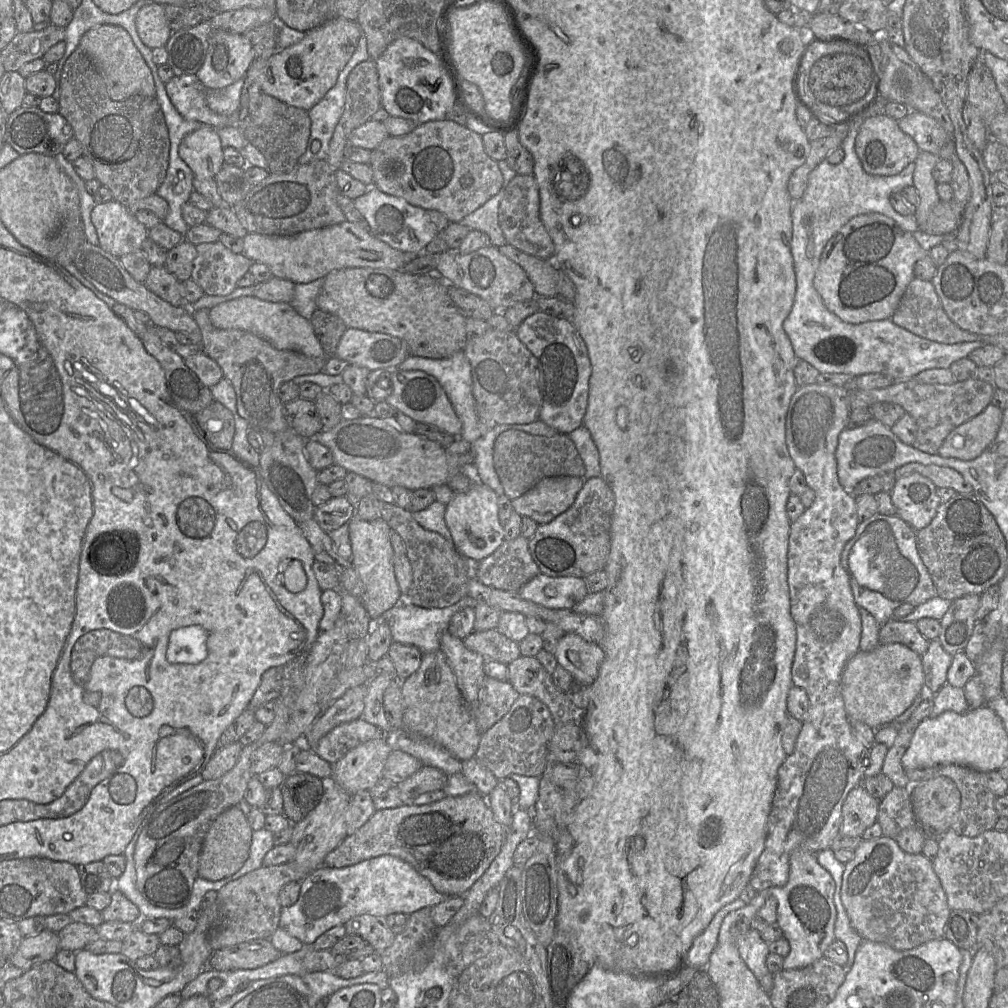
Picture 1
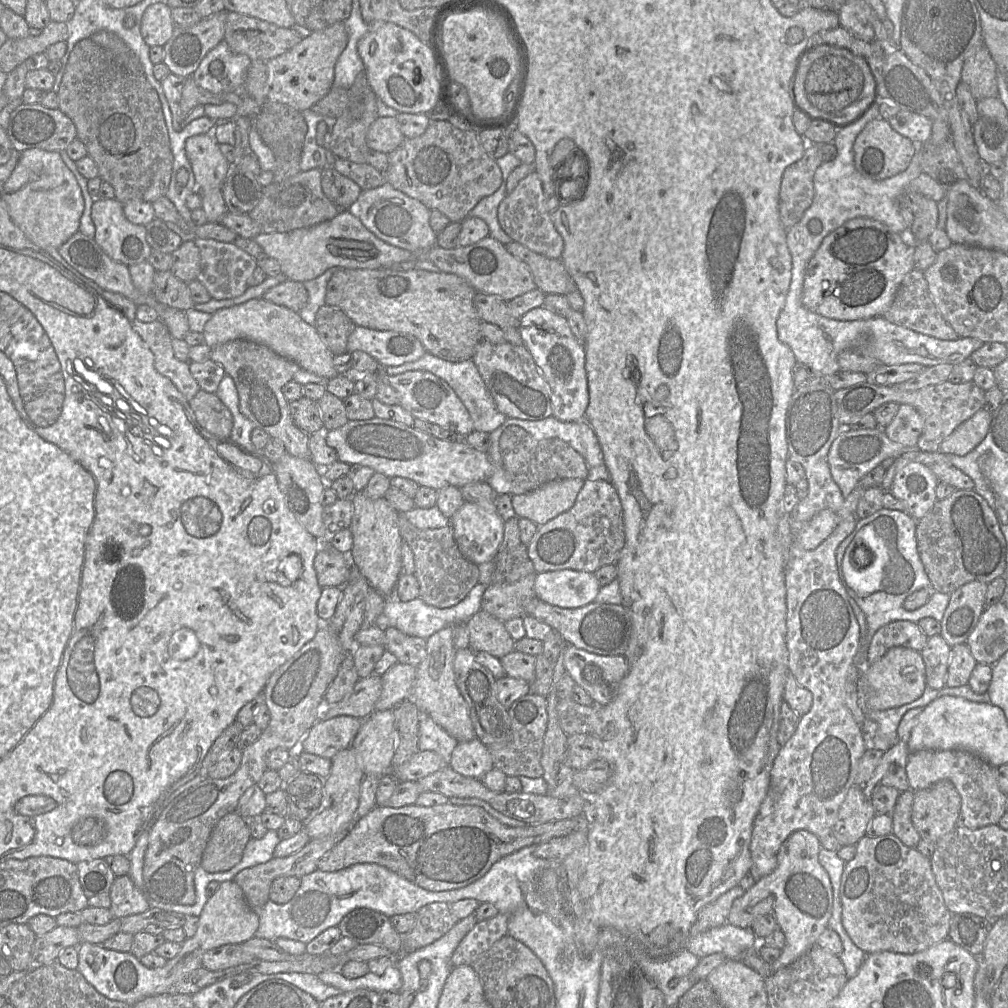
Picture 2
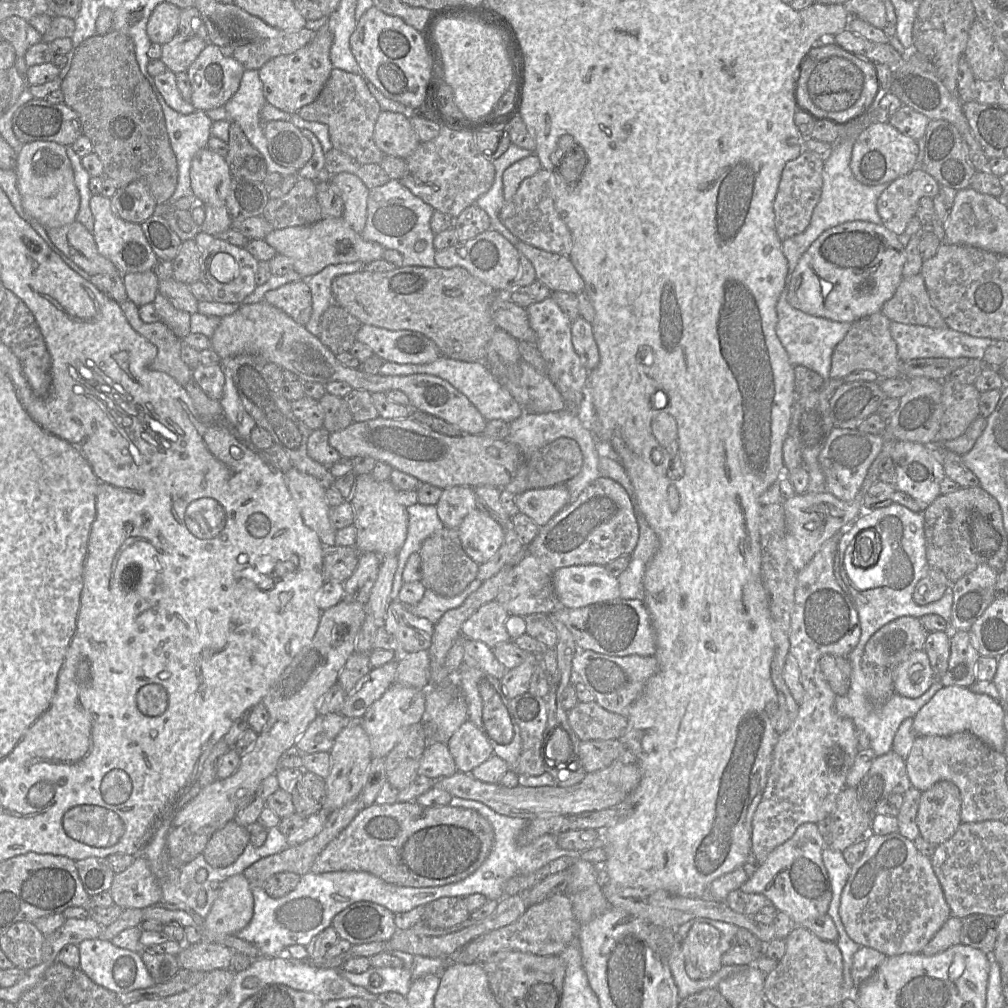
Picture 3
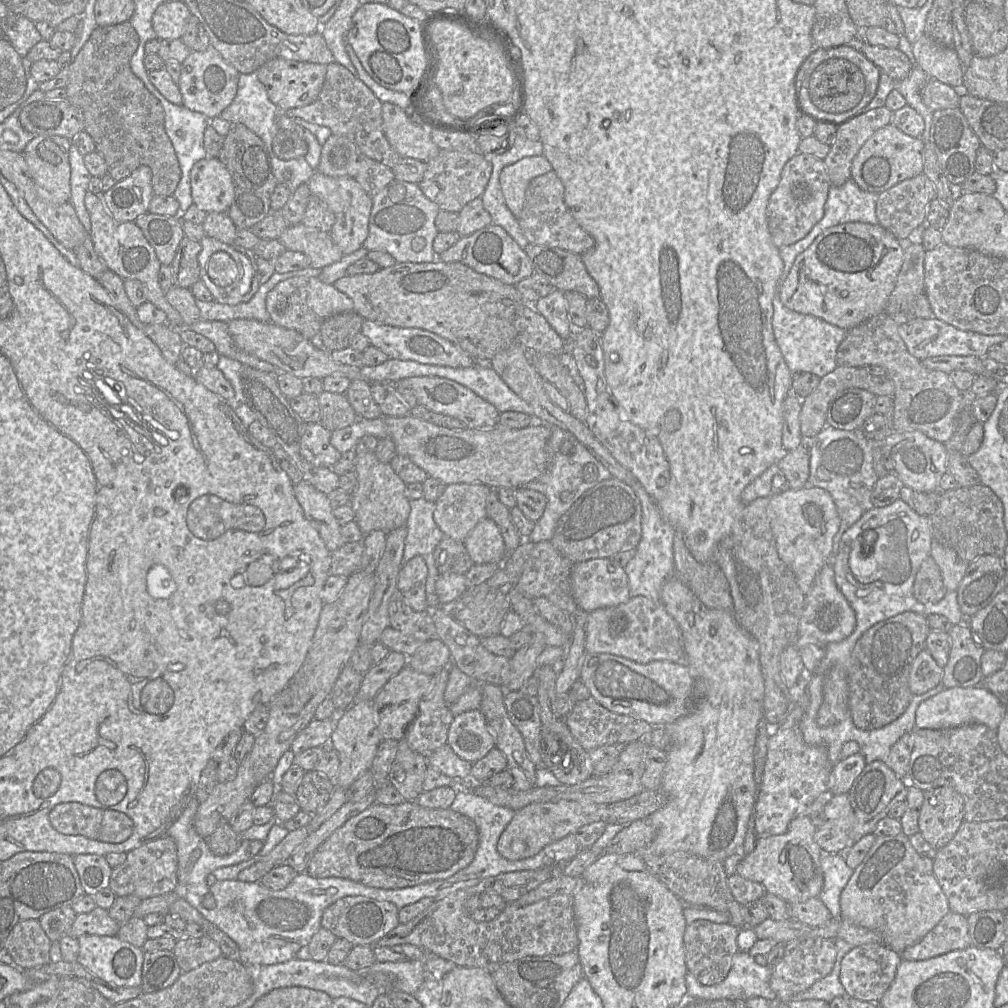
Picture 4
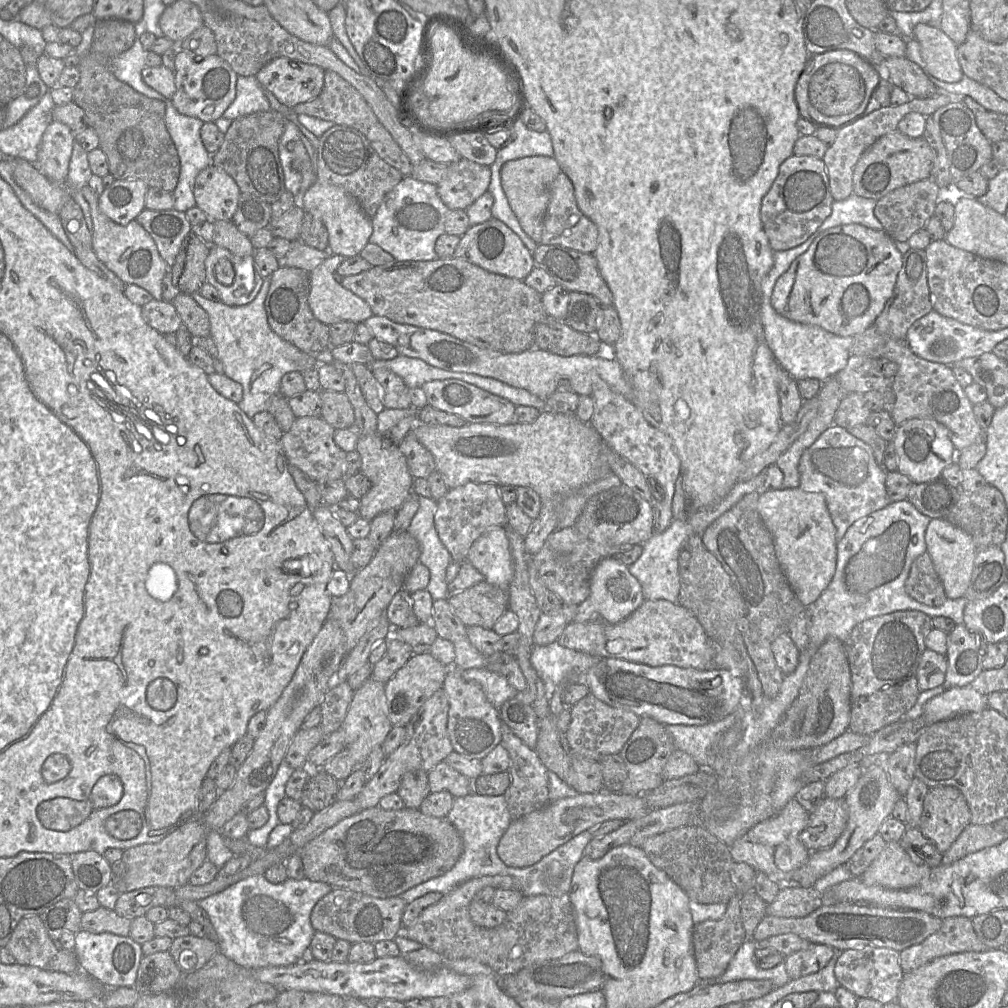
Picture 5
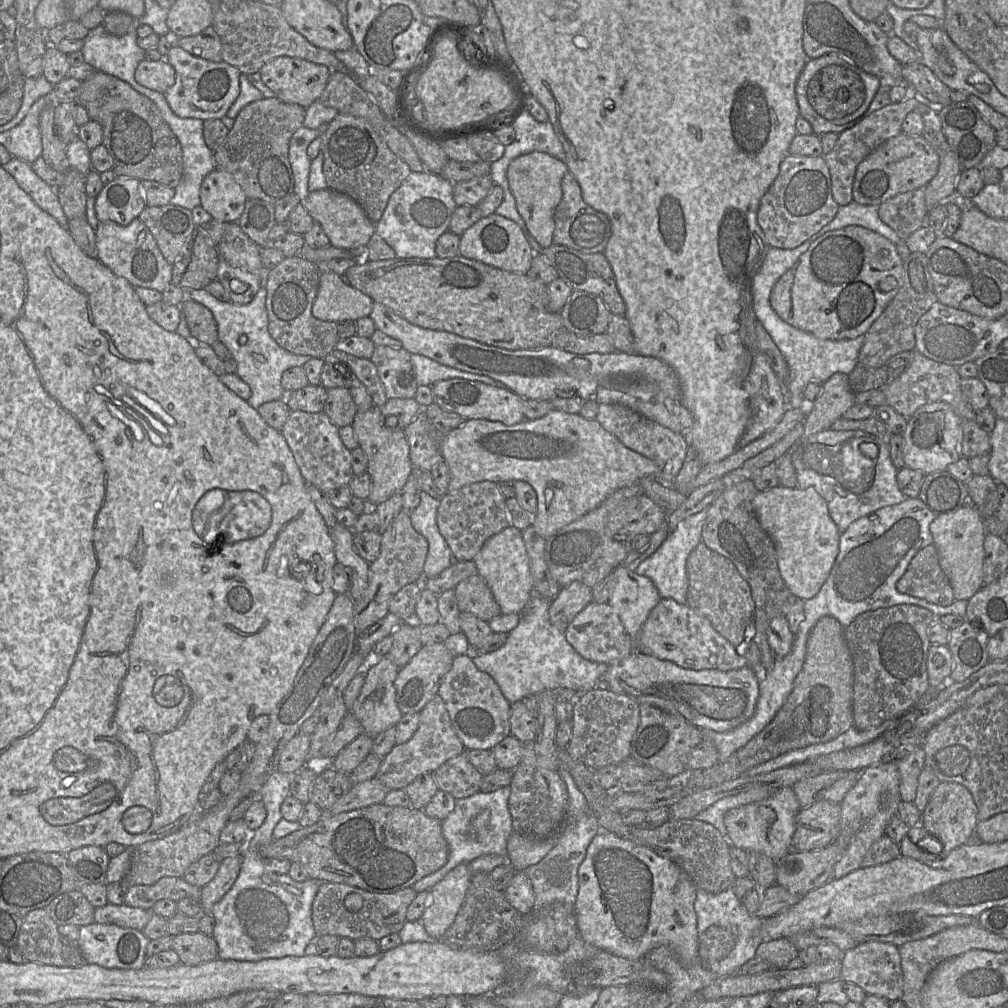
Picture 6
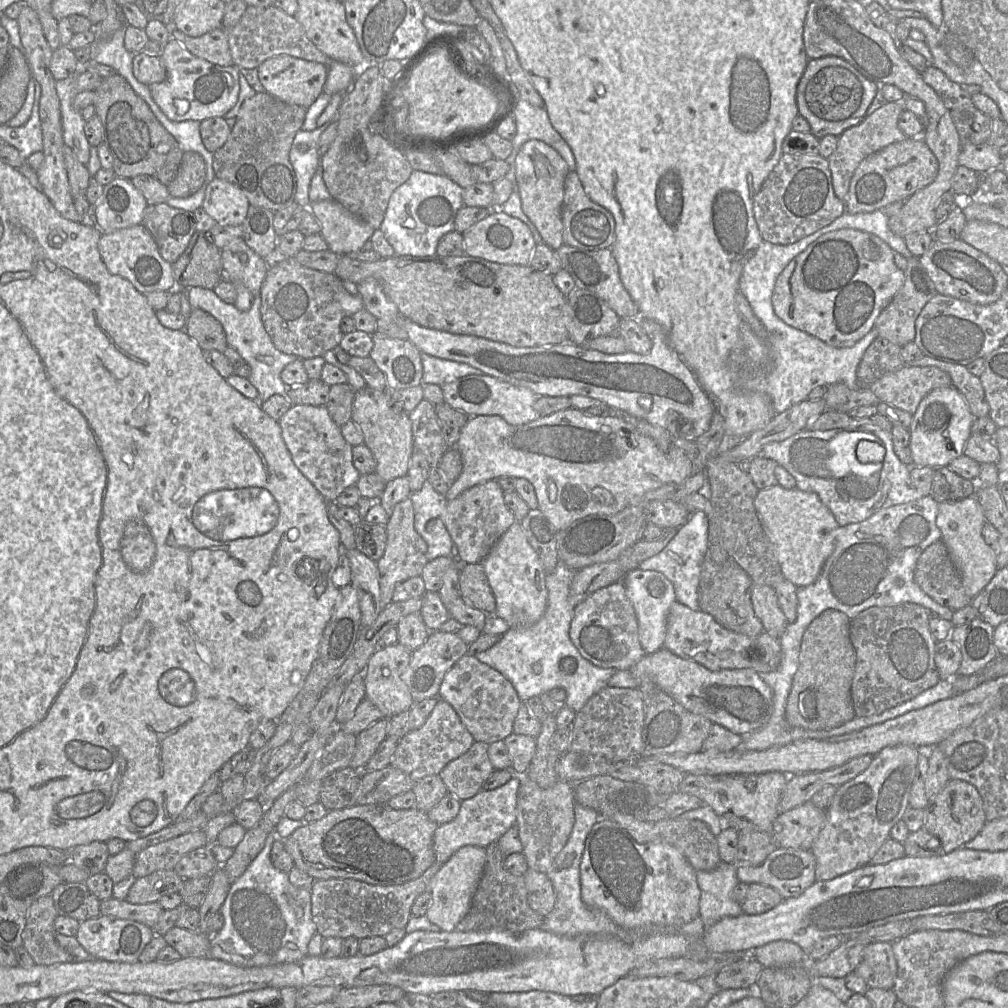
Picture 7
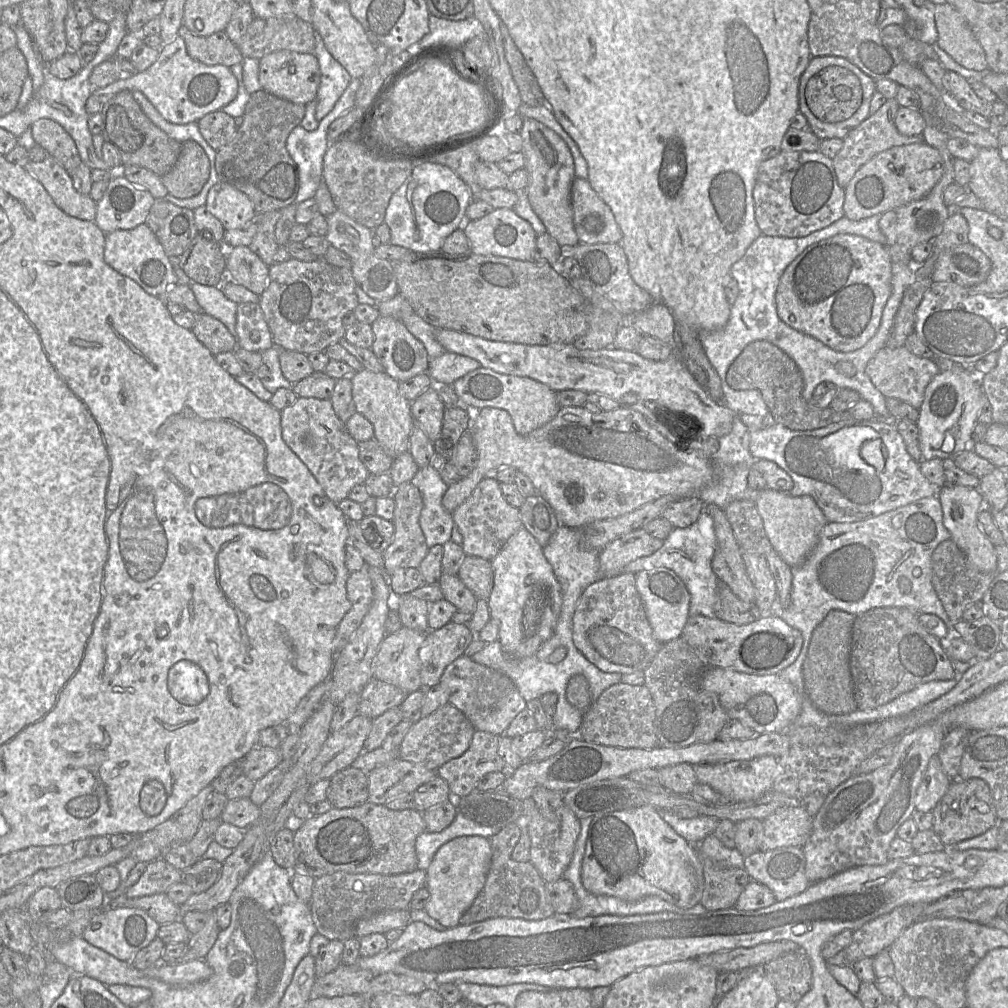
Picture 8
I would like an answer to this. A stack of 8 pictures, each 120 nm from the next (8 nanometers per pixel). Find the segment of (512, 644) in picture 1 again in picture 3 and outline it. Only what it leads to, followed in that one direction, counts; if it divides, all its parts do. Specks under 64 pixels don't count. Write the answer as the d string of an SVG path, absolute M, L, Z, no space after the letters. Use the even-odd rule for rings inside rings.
M496 600L482 605L462 625L461 634L470 640L484 642L491 649L511 638L505 628L507 610Z

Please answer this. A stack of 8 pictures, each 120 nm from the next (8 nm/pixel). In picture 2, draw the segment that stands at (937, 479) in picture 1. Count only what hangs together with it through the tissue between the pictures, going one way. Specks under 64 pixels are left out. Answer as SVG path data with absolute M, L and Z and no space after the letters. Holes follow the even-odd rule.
M917 448L910 449L895 458L895 462L886 470L881 487L885 491L890 492L897 471L910 462L919 462L927 466L939 482L952 485L956 489L974 489L974 481L960 469L952 465L945 454L939 451L924 452Z

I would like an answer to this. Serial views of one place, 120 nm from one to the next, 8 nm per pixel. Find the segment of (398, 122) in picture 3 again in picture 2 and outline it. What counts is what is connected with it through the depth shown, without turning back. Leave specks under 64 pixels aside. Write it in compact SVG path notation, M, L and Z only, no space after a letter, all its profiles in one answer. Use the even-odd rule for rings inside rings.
M379 117L371 124L366 135L370 150L390 153L404 140L396 117Z

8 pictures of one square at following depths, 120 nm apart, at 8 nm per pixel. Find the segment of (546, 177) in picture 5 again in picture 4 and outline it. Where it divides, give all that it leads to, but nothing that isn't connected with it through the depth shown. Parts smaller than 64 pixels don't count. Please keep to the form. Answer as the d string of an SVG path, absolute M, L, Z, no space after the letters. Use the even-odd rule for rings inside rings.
M544 155L524 157L501 170L501 190L508 209L516 219L522 211L530 181L551 170L552 166Z

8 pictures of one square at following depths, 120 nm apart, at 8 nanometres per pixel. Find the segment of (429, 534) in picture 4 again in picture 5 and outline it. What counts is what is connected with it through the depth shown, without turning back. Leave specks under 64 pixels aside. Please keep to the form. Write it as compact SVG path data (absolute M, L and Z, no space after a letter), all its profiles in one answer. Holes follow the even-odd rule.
M418 496L419 508L407 529L420 545L419 561L428 568L430 579L426 590L433 600L447 599L449 595L446 570L453 561L441 542L434 525L437 501Z

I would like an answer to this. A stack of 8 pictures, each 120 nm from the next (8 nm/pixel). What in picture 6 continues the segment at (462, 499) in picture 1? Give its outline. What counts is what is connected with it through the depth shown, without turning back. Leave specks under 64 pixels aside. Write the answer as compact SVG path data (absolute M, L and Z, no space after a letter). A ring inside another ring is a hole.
M511 524L490 537L472 560L491 589L502 614L521 614L534 595L533 580L522 531Z

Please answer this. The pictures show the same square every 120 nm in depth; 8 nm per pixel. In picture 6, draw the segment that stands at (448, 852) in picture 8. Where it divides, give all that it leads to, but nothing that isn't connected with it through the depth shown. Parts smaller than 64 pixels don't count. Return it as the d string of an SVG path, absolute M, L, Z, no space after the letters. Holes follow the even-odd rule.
M462 863L431 888L431 900L420 921L433 939L440 939L455 921L472 876L469 864Z

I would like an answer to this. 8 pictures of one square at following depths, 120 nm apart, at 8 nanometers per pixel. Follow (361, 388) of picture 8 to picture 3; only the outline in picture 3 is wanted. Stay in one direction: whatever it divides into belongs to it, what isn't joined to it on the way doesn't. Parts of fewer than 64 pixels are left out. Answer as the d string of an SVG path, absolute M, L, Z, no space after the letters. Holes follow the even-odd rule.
M371 473L356 476L353 494L349 498L353 506L353 525L357 530L355 548L360 553L373 552L381 558L398 553L404 544L408 527L408 512L398 499L398 489L393 486L390 480L376 481Z

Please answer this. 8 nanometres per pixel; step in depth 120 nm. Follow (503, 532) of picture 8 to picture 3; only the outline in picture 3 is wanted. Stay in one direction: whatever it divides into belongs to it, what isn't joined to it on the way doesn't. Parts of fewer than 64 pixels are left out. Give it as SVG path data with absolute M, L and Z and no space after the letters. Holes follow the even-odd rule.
M463 486L446 488L442 491L436 508L445 527L458 529L463 519L476 509L475 490Z

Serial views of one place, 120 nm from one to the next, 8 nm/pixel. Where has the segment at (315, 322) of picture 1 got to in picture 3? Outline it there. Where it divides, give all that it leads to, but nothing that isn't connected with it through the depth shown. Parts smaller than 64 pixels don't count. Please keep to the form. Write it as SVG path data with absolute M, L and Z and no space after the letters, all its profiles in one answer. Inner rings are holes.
M332 303L321 316L319 339L334 355L338 355L351 349L361 326L358 318Z

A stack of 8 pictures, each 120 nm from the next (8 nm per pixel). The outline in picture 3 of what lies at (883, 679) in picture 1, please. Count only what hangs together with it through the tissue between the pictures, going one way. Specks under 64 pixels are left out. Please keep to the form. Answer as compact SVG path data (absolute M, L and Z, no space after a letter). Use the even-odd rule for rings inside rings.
M924 650L911 653L895 669L895 693L907 698L923 695L935 681L929 658Z

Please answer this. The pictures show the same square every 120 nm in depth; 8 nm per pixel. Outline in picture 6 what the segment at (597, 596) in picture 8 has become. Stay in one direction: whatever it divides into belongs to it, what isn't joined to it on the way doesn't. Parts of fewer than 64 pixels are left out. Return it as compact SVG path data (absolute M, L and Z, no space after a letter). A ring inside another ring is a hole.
M590 602L569 623L565 638L581 657L591 662L611 664L636 650L633 639L627 634L618 614L608 603Z

